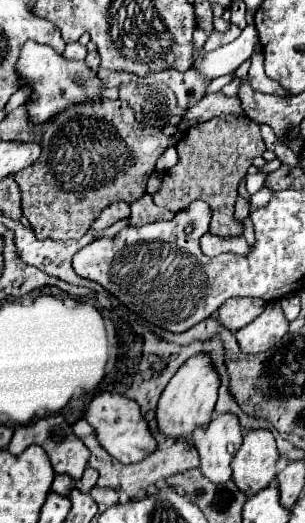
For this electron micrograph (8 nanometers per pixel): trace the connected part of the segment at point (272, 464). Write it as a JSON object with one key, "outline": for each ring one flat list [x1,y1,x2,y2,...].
{"outline":[[266,429,250,431,232,459,232,479,244,495,252,497,276,479,276,461,278,449,272,433]]}

